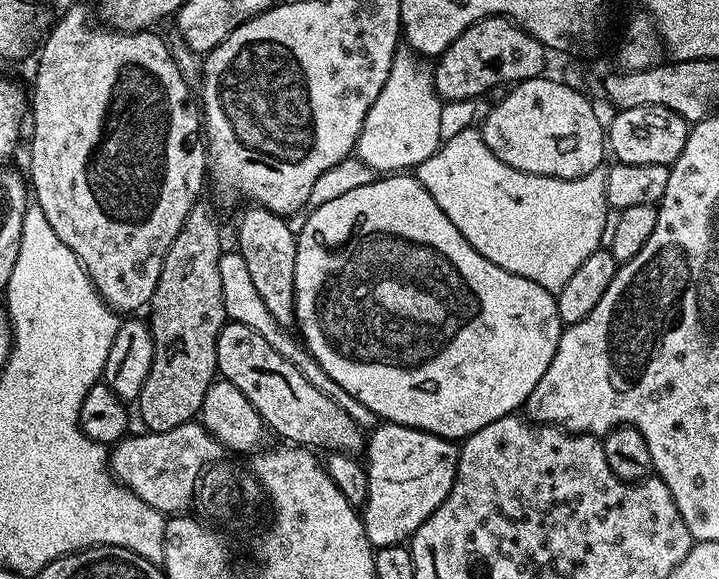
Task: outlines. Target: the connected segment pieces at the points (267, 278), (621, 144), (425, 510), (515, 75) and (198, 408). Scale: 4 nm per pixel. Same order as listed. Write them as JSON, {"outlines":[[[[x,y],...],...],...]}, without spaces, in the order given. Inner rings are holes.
{"outlines":[[[[249,205],[238,220],[236,244],[237,251],[242,254],[246,264],[246,270],[253,279],[253,285],[266,305],[266,310],[269,310],[274,320],[285,328],[295,323],[294,271],[297,257],[297,235],[288,223],[285,217],[266,210],[263,205]]],[[[634,106],[622,108],[606,128],[606,144],[621,164],[667,164],[672,165],[682,154],[690,131],[689,121],[666,106]]],[[[384,422],[367,437],[367,456],[368,493],[362,519],[368,540],[373,549],[404,544],[446,502],[458,470],[460,444],[438,434]]],[[[488,16],[485,20],[474,22],[465,32],[458,34],[454,42],[435,61],[432,82],[436,85],[436,93],[441,101],[448,100],[472,100],[499,84],[511,86],[522,80],[533,80],[541,75],[544,69],[544,55],[546,49],[539,44],[524,28],[521,28],[515,20],[509,20],[507,16]]],[[[197,202],[186,214],[186,222],[182,222],[182,230],[178,230],[178,238],[170,242],[166,250],[166,258],[162,262],[162,274],[158,274],[158,286],[154,286],[154,294],[147,309],[147,323],[152,329],[154,342],[154,362],[150,366],[150,374],[146,374],[146,382],[140,391],[138,407],[140,420],[150,432],[174,430],[174,426],[191,424],[201,415],[204,399],[210,386],[217,379],[216,361],[220,350],[218,334],[224,329],[224,299],[222,298],[222,274],[220,273],[220,224],[212,213],[212,208],[205,202]]]]}

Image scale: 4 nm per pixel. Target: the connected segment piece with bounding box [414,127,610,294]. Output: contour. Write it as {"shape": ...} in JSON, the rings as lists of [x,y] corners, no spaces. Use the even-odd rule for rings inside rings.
{"shape":[[[475,127],[464,128],[461,132],[454,133],[452,137],[448,136],[432,157],[426,158],[424,162],[415,167],[414,175],[416,181],[434,198],[434,202],[438,202],[438,206],[442,206],[442,214],[446,214],[446,218],[450,218],[450,222],[454,222],[454,226],[458,226],[458,230],[462,230],[462,238],[466,238],[466,242],[470,242],[470,246],[474,246],[474,250],[478,250],[478,254],[482,254],[482,258],[494,262],[494,266],[502,266],[502,270],[510,270],[510,274],[518,274],[522,278],[530,278],[530,282],[538,282],[538,286],[542,286],[553,294],[560,293],[562,286],[566,286],[566,282],[570,282],[574,270],[578,270],[578,266],[582,266],[582,262],[586,262],[586,258],[590,258],[590,254],[598,251],[610,224],[610,209],[606,198],[606,171],[603,167],[590,170],[590,174],[573,180],[559,180],[549,176],[535,176],[519,172],[514,170],[514,166],[506,166],[506,162],[499,160],[485,146],[483,138],[480,137],[480,133]]]}

